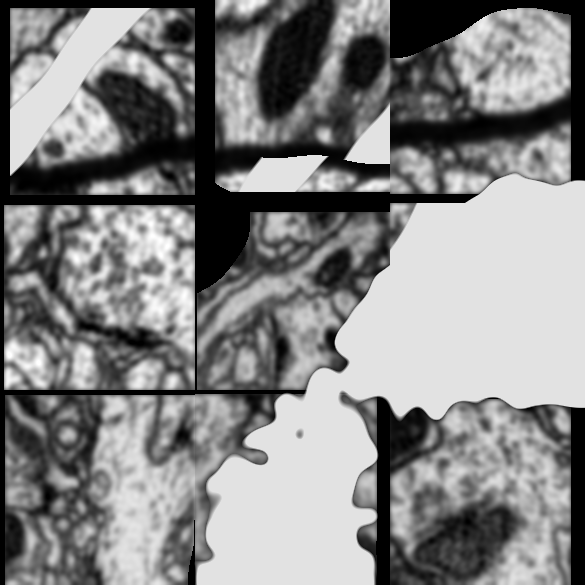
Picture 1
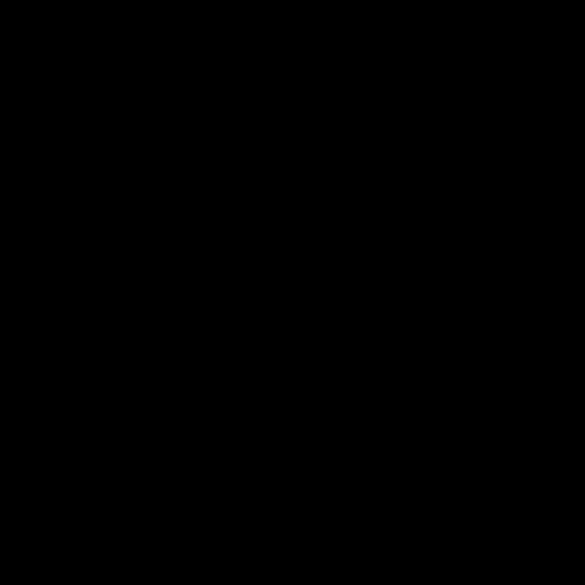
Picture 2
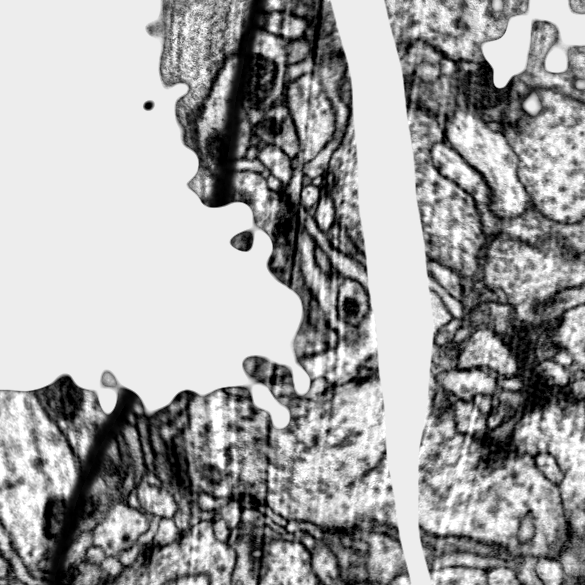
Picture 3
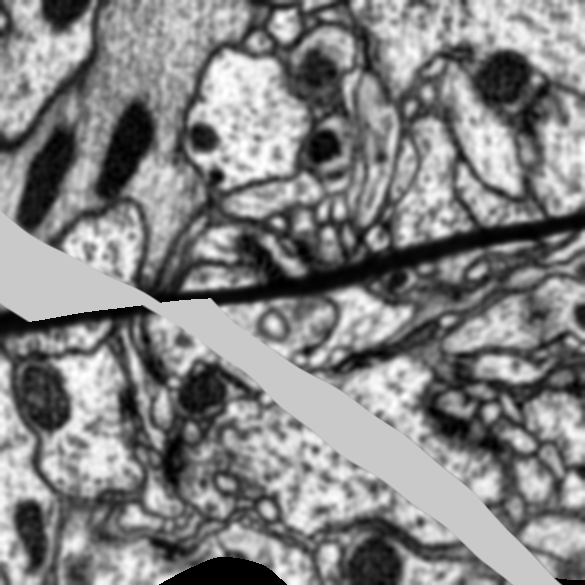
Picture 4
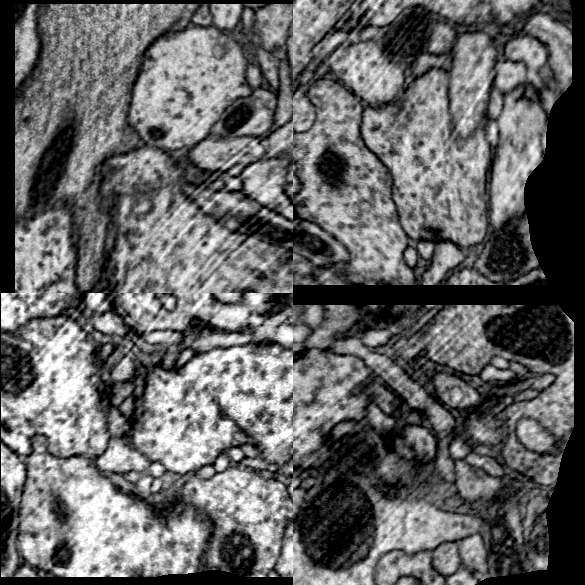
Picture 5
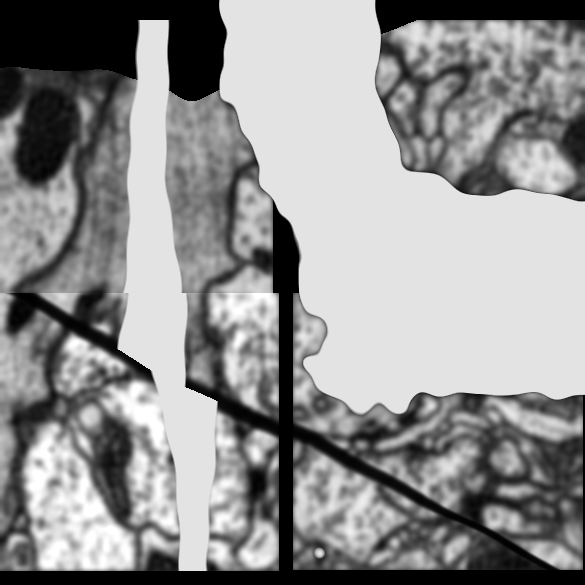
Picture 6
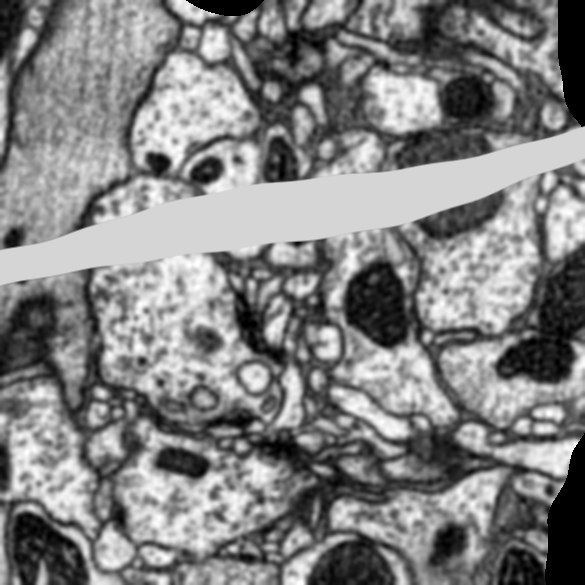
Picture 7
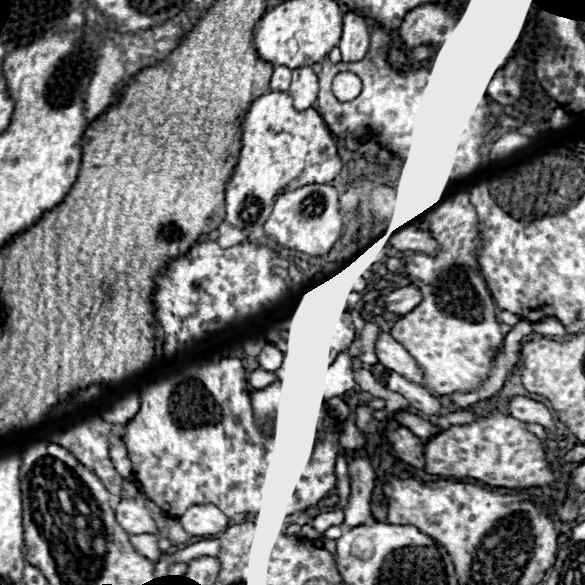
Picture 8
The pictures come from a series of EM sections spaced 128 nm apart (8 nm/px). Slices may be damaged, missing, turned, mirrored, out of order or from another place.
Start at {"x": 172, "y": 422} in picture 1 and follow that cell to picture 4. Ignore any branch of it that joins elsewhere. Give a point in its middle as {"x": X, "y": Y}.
{"x": 572, "y": 137}

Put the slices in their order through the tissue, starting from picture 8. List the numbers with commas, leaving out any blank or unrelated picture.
8, 7, 6, 5, 4, 3, 1

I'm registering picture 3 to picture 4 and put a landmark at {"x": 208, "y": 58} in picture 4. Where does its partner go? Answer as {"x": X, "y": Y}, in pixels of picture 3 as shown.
{"x": 208, "y": 72}

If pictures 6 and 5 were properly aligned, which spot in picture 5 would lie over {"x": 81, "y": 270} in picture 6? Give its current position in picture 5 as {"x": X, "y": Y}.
{"x": 32, "y": 146}

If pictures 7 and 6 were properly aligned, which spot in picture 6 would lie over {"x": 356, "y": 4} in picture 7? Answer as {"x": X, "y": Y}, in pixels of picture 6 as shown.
{"x": 480, "y": 69}

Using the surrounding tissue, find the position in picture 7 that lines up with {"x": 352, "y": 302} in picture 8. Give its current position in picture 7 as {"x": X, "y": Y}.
{"x": 289, "y": 351}

